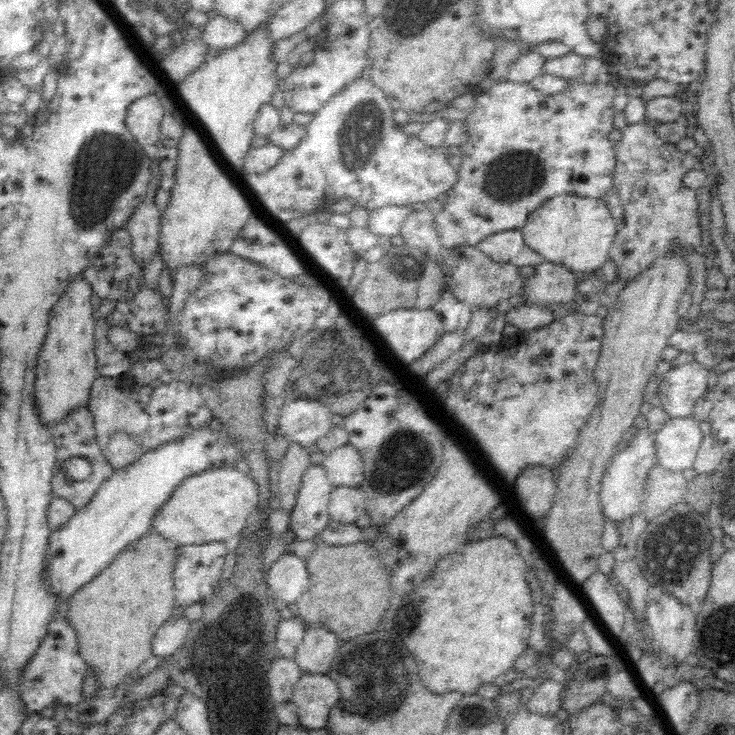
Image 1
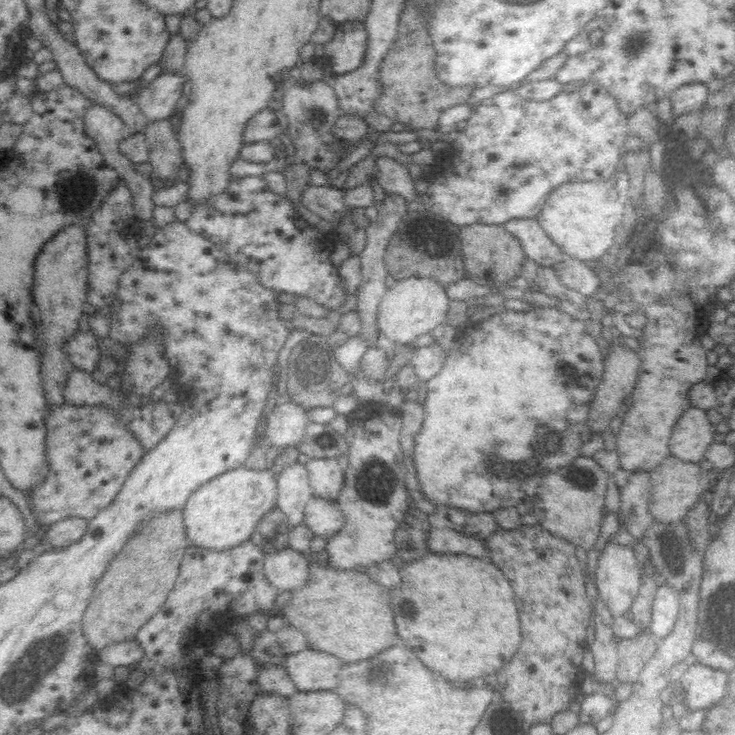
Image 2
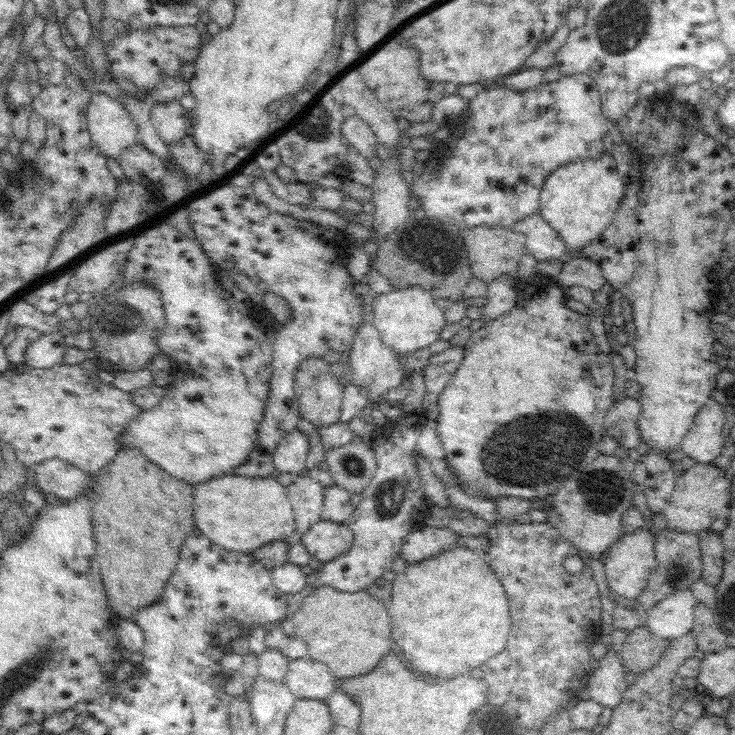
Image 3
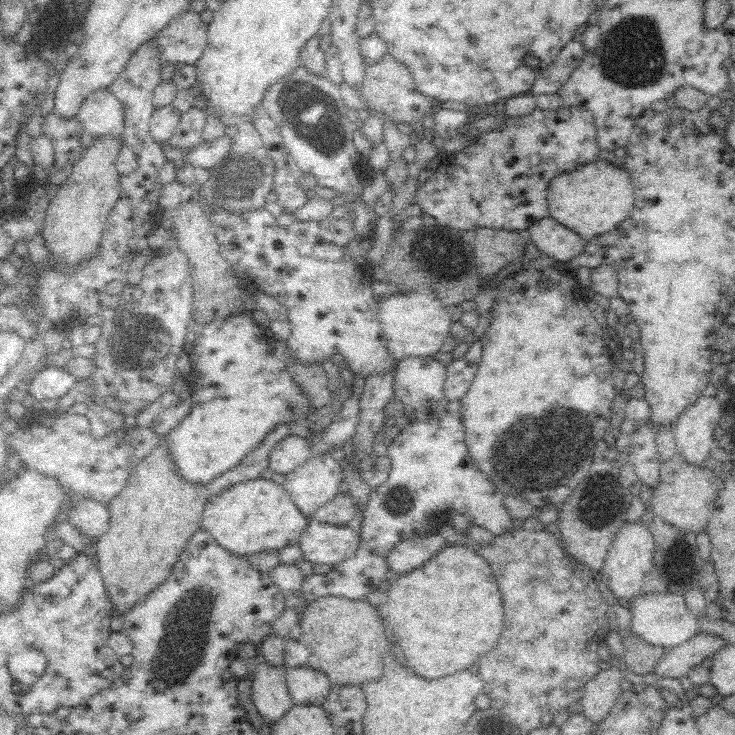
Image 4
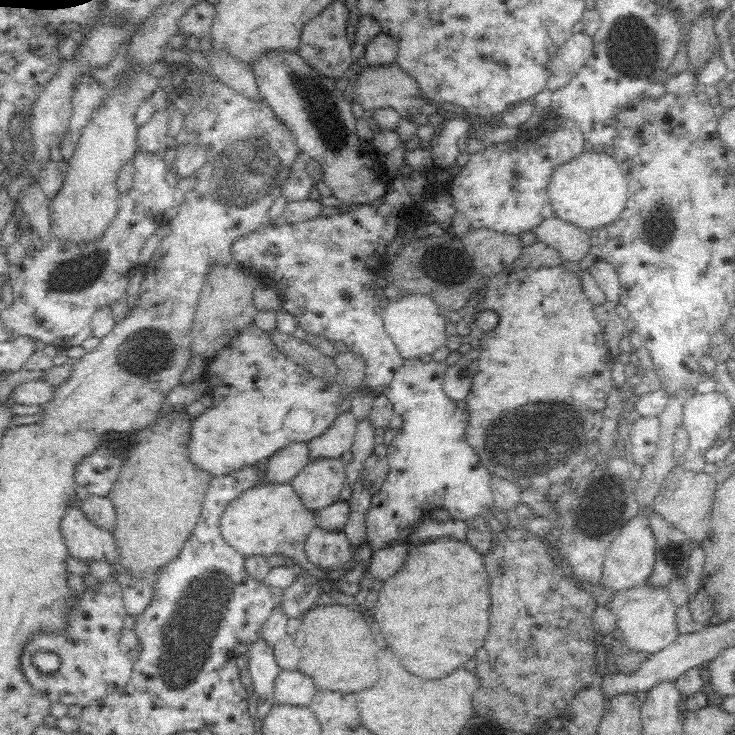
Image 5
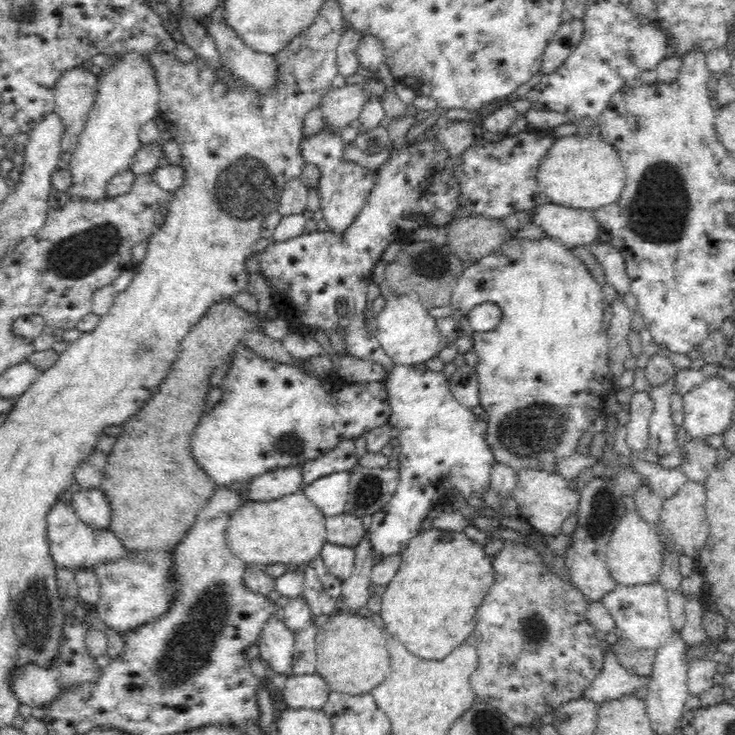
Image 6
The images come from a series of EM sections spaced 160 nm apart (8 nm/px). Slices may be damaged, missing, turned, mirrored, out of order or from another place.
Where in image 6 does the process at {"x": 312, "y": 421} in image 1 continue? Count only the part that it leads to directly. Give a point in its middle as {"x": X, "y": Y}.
{"x": 282, "y": 482}

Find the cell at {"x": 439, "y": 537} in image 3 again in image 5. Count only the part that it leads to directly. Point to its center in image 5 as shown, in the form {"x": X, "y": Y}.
{"x": 387, "y": 562}

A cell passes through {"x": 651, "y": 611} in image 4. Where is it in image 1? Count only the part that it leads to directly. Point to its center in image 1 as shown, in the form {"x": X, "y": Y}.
{"x": 674, "y": 626}

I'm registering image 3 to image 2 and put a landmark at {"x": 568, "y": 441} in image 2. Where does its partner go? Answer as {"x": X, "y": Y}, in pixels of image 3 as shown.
{"x": 582, "y": 442}

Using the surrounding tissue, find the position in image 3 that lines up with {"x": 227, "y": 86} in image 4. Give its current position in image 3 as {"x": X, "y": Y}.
{"x": 229, "y": 104}

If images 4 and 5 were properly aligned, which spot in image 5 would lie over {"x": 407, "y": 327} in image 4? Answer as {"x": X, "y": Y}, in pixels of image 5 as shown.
{"x": 408, "y": 329}

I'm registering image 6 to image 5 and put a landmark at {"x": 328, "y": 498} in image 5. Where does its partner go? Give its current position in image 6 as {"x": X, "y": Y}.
{"x": 334, "y": 507}

